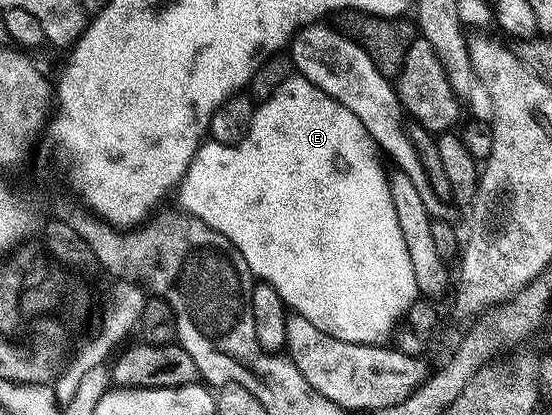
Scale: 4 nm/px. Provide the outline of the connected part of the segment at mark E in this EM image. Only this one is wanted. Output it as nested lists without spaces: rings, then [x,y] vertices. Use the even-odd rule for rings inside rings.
[[[291,75],[287,81],[280,83],[280,87],[276,87],[276,91],[267,101],[261,102],[255,108],[252,127],[246,138],[238,145],[203,143],[198,146],[177,193],[179,192],[179,199],[186,204],[183,205],[185,210],[223,233],[242,252],[255,278],[259,282],[271,285],[291,310],[301,314],[302,317],[307,317],[316,327],[320,327],[320,331],[336,339],[361,345],[376,345],[385,342],[384,339],[390,332],[390,336],[395,332],[396,326],[420,297],[416,275],[412,269],[412,259],[394,206],[392,181],[389,176],[386,178],[386,169],[382,166],[381,160],[383,161],[380,150],[360,118],[344,103],[326,94],[306,77]]]

